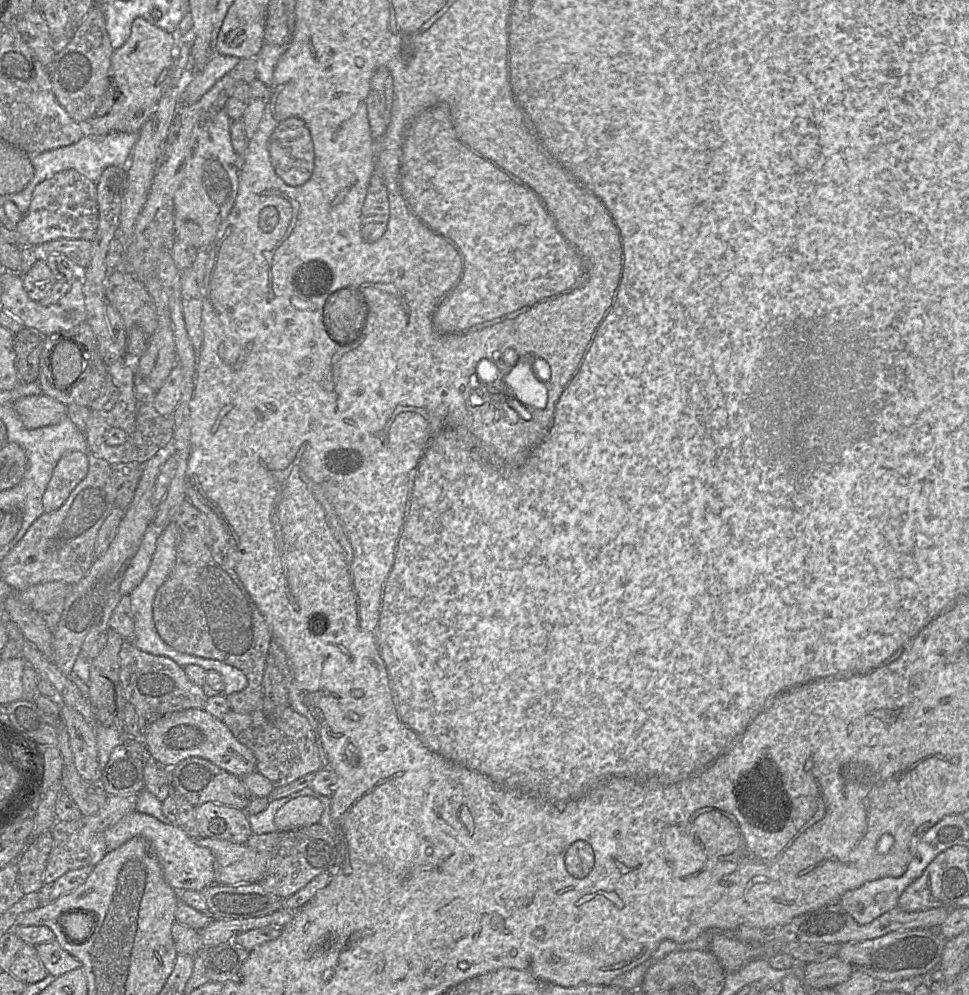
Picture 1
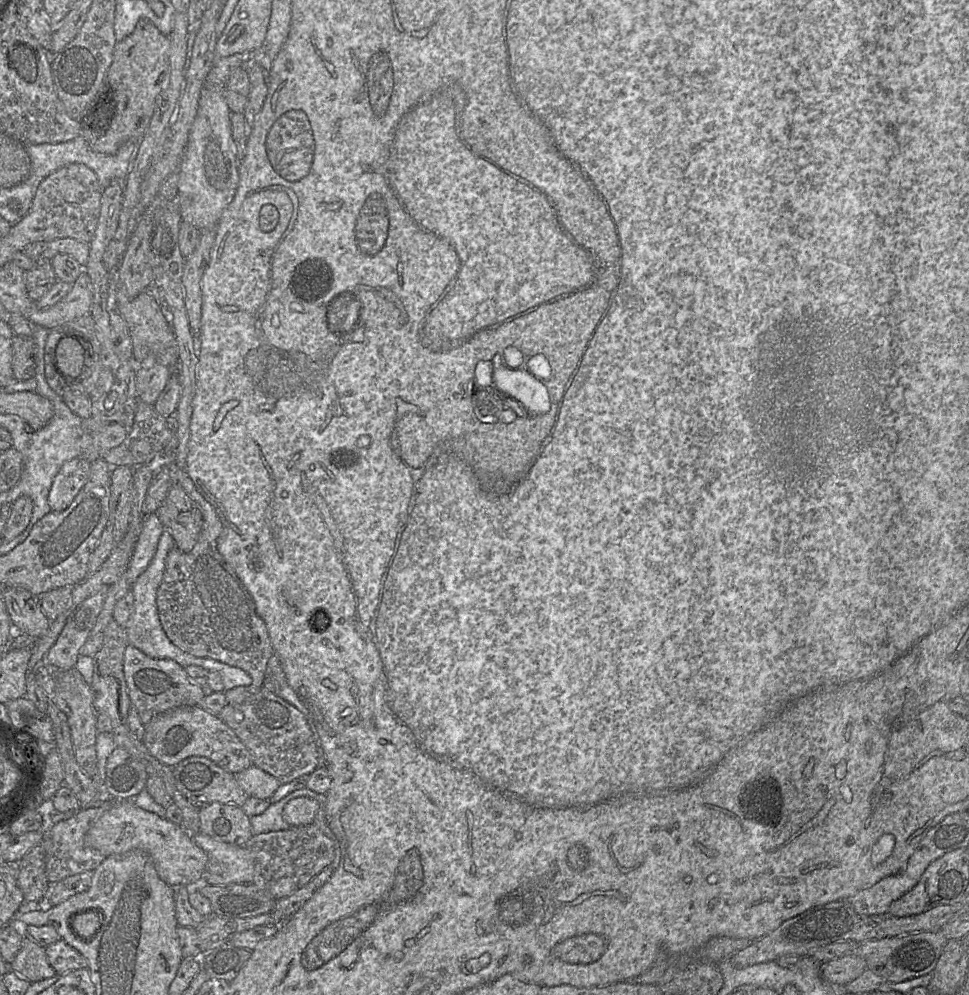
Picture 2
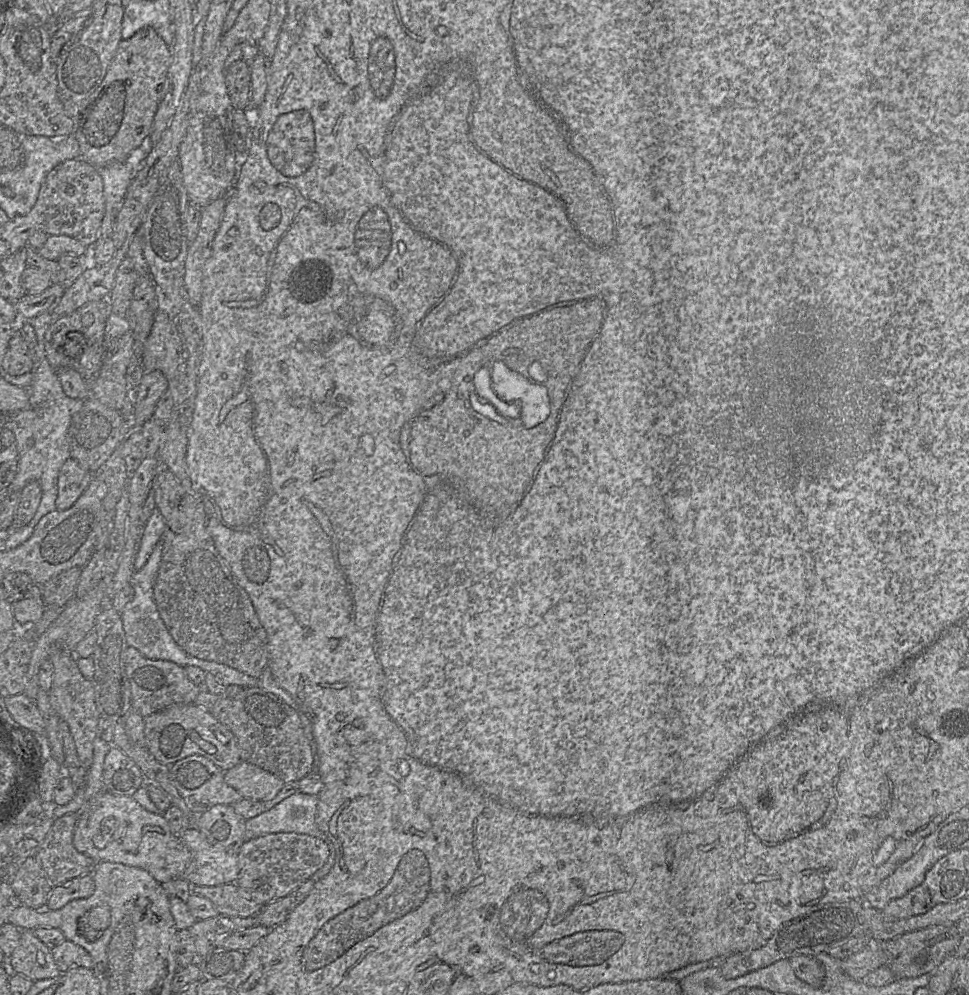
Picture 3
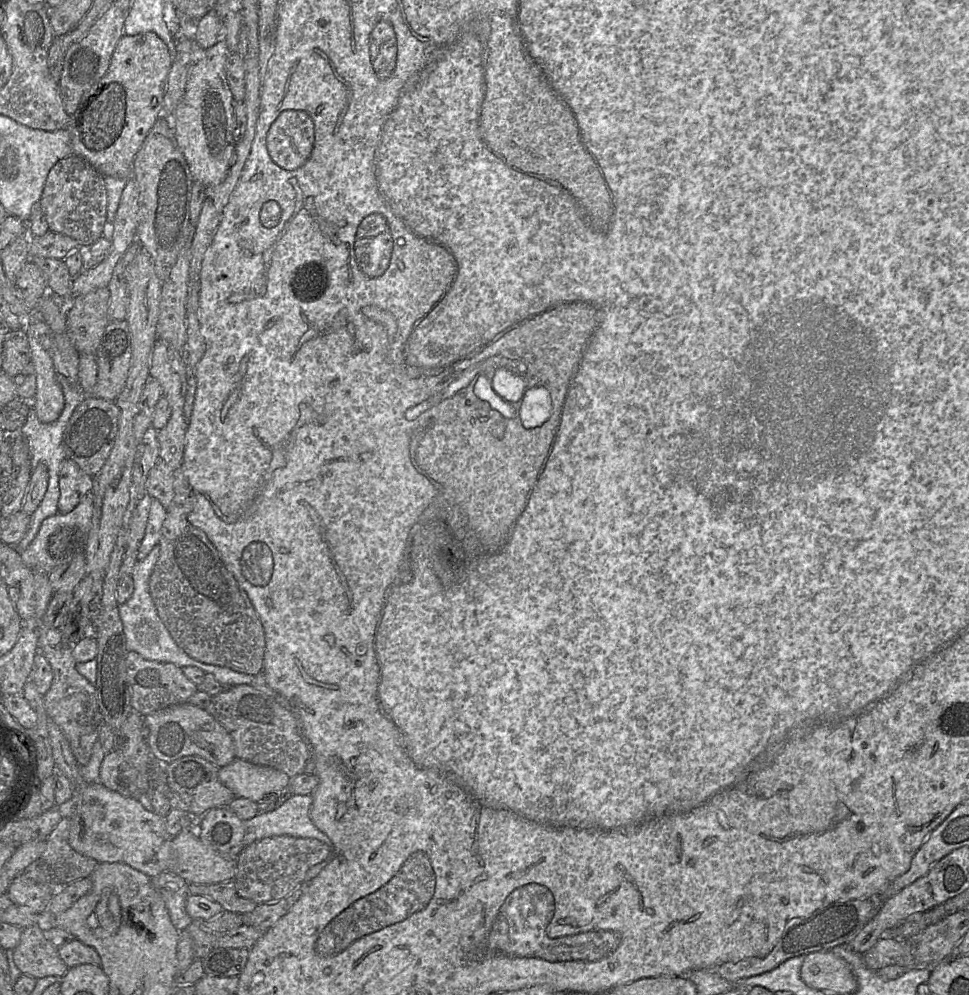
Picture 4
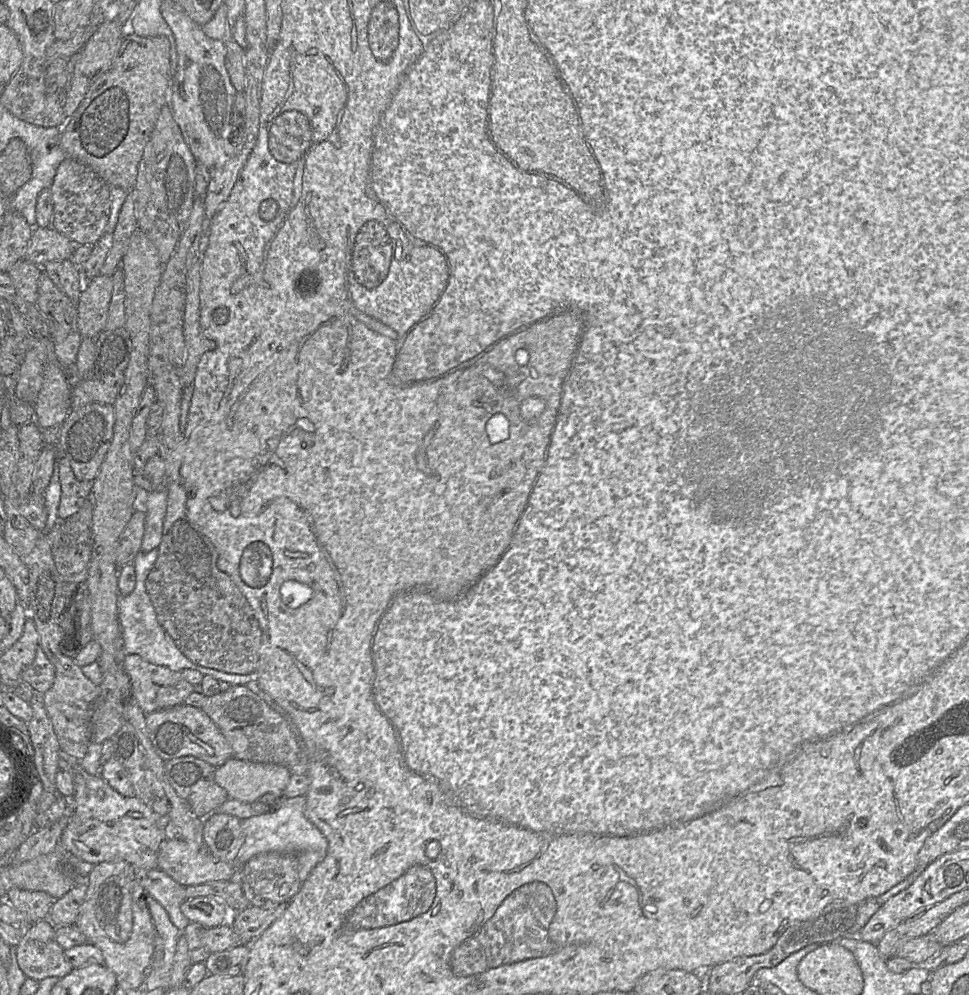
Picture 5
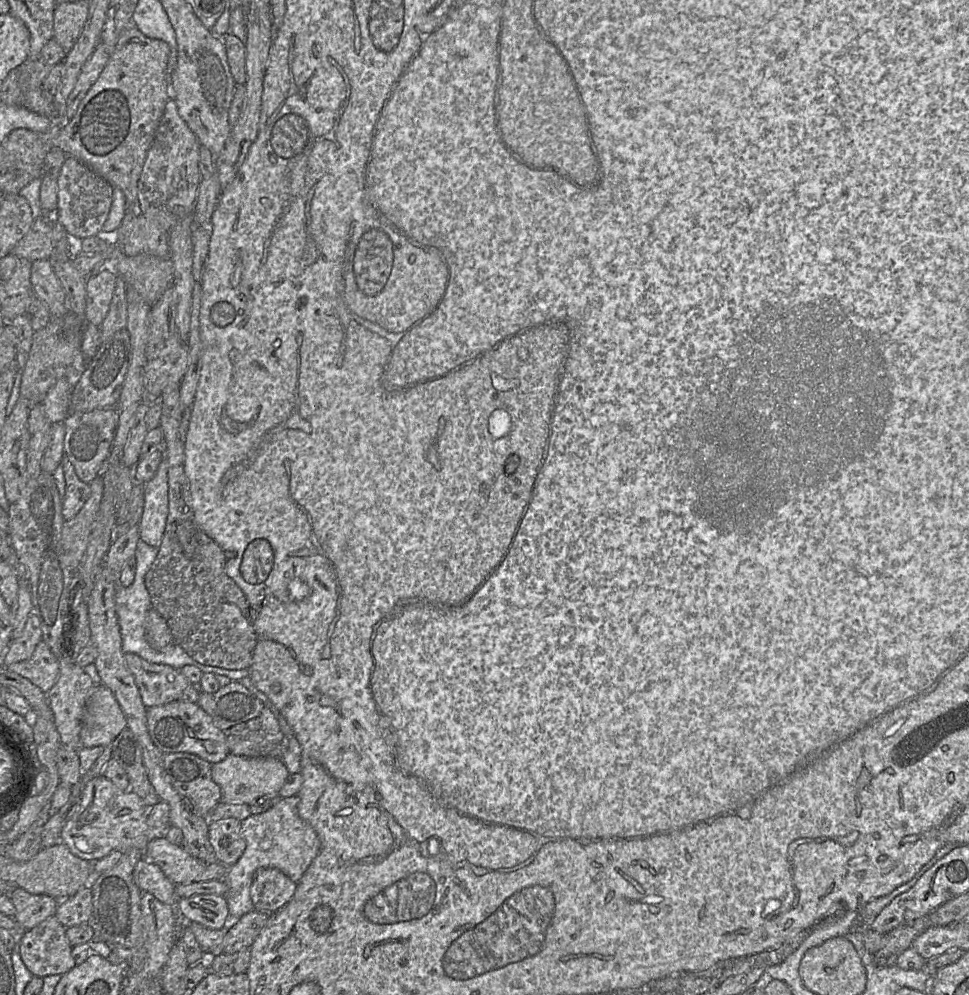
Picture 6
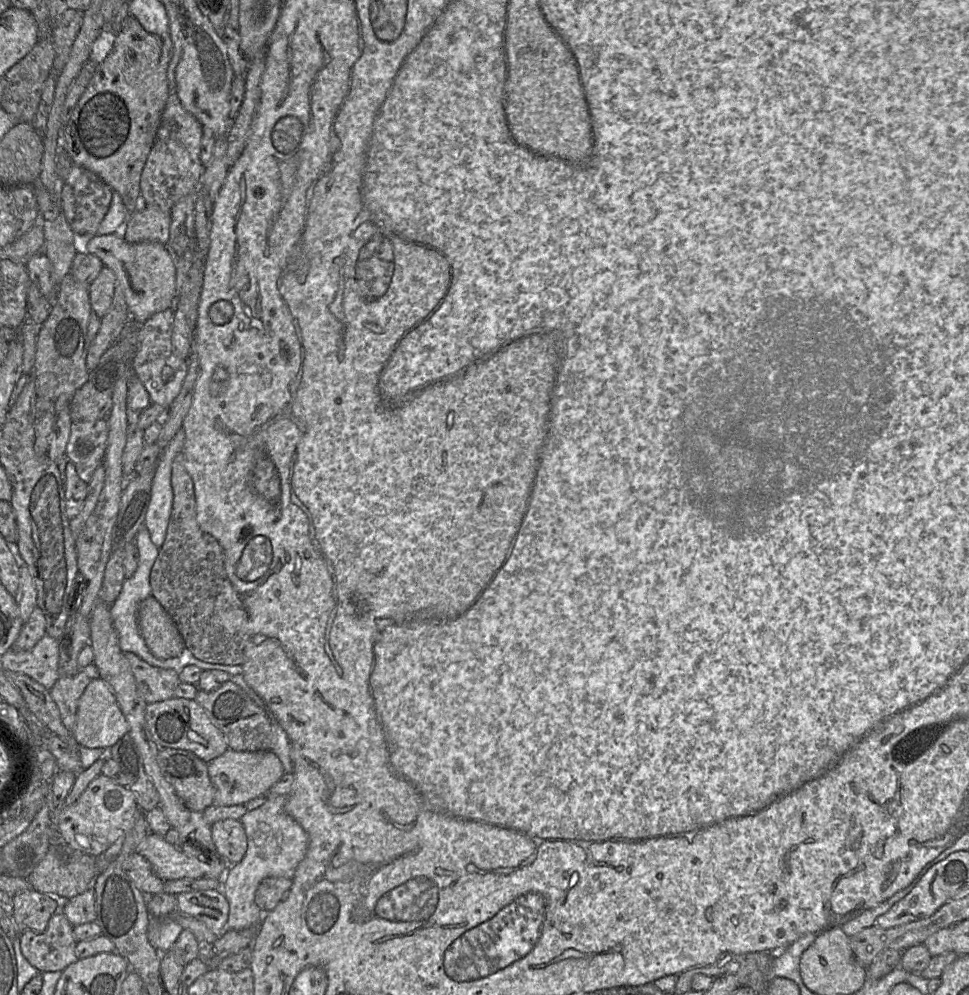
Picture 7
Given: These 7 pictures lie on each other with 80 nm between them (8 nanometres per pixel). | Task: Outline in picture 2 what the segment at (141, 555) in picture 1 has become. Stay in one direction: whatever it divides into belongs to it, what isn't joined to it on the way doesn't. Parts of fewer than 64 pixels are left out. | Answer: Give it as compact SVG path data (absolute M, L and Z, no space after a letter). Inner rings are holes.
M156 512L146 516L126 569L130 584L133 584L150 564L164 530L165 528Z

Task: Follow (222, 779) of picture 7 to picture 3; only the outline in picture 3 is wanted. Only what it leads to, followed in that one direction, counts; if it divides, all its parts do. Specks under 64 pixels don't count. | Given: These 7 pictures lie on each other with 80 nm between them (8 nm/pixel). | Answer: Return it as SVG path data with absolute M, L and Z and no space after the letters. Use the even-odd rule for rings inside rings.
M245 761L225 771L224 780L243 798L255 801L273 799L285 785L274 774Z

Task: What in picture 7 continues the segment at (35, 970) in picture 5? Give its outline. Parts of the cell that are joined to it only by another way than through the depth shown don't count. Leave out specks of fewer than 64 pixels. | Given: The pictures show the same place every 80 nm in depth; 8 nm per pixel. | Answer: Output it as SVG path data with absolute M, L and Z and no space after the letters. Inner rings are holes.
M62 911L51 916L43 932L26 930L19 936L23 956L40 973L62 972L77 960L73 925Z

